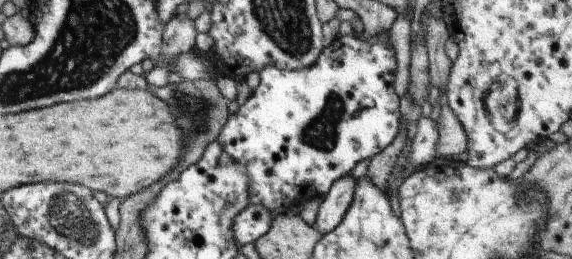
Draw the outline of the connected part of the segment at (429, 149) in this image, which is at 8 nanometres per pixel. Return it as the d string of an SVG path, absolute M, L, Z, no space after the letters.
M422 116L418 121L418 131L416 131L416 135L412 139L412 145L410 145L408 163L418 170L434 161L438 137L438 121L431 117Z

